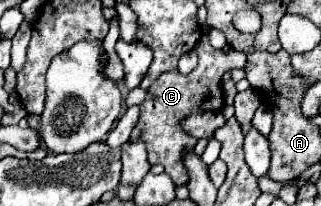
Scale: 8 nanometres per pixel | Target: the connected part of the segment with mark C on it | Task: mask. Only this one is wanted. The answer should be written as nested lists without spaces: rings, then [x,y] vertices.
[[[204,34],[200,42],[196,44],[198,52],[198,66],[190,74],[180,74],[178,70],[170,70],[160,74],[154,84],[148,88],[146,100],[140,104],[140,120],[132,132],[132,138],[144,140],[148,146],[148,162],[150,164],[162,164],[166,168],[166,174],[172,178],[176,186],[188,184],[188,172],[182,164],[182,158],[186,152],[194,152],[194,146],[198,138],[190,136],[182,128],[182,120],[208,110],[222,110],[224,98],[222,98],[222,74],[232,68],[244,68],[246,54],[232,50],[228,56],[222,50],[216,50],[210,46],[208,36]]]

